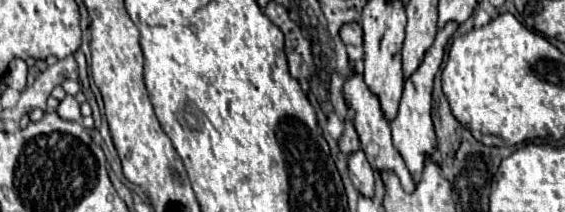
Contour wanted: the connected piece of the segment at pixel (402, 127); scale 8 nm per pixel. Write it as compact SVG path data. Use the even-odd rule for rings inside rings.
M448 22L436 36L434 44L428 48L428 52L424 54L424 60L420 62L420 66L416 68L416 72L404 82L404 94L400 100L400 108L396 118L390 122L392 128L392 138L394 138L394 146L396 150L402 154L414 182L420 178L424 160L430 158L436 150L436 136L434 136L434 126L432 126L432 118L430 118L430 102L432 102L432 82L434 82L434 74L440 68L440 62L444 58L444 48L450 40L450 36L456 32L458 22Z

